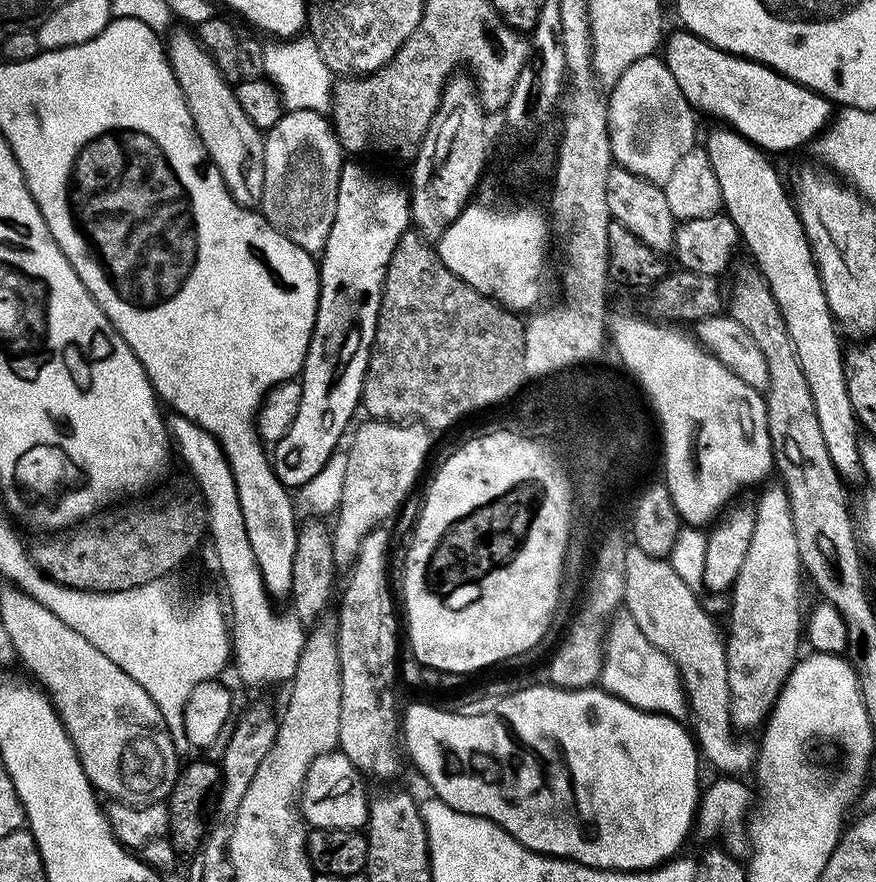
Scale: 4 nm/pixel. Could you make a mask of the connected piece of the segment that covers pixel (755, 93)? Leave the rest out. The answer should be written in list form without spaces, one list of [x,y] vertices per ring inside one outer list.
[[[679,31],[667,33],[662,44],[662,59],[670,74],[674,74],[678,90],[682,90],[697,113],[713,116],[716,122],[733,128],[769,154],[792,152],[803,144],[811,145],[828,127],[834,115],[834,104],[821,92],[807,88],[758,60],[723,52],[692,32]]]

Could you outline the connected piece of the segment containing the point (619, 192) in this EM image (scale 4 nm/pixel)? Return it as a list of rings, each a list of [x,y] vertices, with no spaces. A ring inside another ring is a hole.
[[[613,166],[606,177],[606,206],[610,206],[612,220],[626,226],[634,238],[646,242],[650,250],[661,254],[673,251],[672,243],[676,237],[677,219],[666,202],[666,194],[659,183],[642,178],[630,170]]]

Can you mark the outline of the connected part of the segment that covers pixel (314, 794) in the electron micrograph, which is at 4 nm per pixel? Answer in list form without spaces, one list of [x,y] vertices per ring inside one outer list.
[[[333,750],[314,758],[300,791],[298,807],[301,816],[312,828],[363,829],[368,823],[370,792],[364,789],[365,777],[346,758],[346,754]]]

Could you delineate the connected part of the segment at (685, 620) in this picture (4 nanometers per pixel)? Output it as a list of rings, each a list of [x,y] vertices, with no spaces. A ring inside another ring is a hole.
[[[629,547],[626,554],[626,586],[624,587],[623,607],[638,622],[638,630],[646,634],[646,638],[658,650],[662,650],[676,667],[680,669],[681,677],[700,676],[704,672],[704,667],[708,664],[708,680],[688,680],[683,681],[686,699],[691,711],[696,711],[696,732],[694,728],[694,739],[698,745],[698,752],[705,761],[708,760],[717,768],[717,773],[727,774],[733,778],[739,777],[740,772],[751,773],[753,771],[758,748],[753,745],[748,738],[742,738],[741,733],[732,727],[730,718],[730,682],[726,682],[726,650],[724,649],[725,637],[722,635],[722,628],[715,624],[708,617],[706,609],[700,605],[697,593],[686,584],[672,569],[667,559],[659,556],[646,554],[641,548]]]

